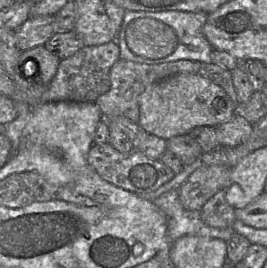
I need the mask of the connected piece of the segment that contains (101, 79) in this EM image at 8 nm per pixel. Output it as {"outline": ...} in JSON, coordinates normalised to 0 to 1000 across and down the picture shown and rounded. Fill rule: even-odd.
{"outline":[[[431,149],[382,168],[315,172],[277,205],[221,231],[213,272],[154,377],[180,381],[356,381],[360,369],[412,328],[412,261],[449,220],[449,183]]]}

